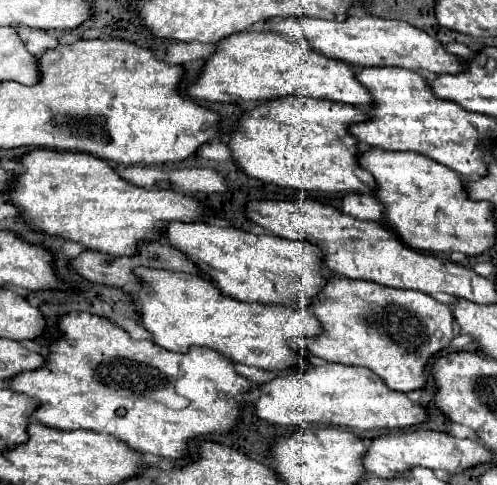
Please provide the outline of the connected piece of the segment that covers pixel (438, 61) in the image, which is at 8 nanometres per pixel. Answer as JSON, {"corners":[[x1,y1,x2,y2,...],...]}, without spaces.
{"corners":[[348,16,346,22,326,22,314,18,274,18,268,20,272,32,298,40,300,34,316,48,320,54,338,58,358,68,370,66,398,66,408,70,426,70,432,74,460,74,464,72,464,62,450,54,438,40,428,36,424,30,418,30,406,22,370,18,370,16]]}

